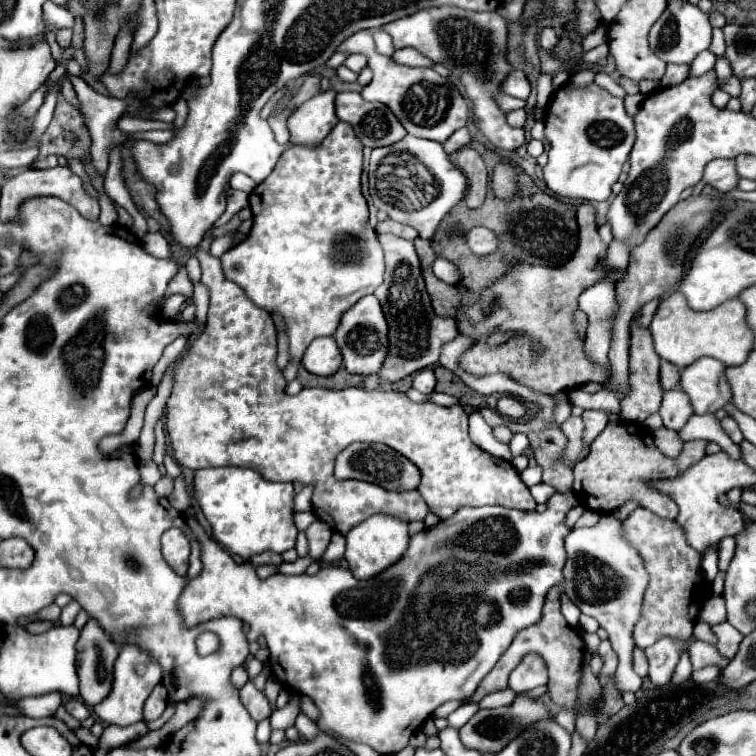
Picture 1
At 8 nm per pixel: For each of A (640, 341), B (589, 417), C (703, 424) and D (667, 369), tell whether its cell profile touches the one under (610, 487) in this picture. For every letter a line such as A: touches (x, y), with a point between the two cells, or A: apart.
A: touches (630, 422)
B: touches (594, 438)
C: touches (697, 438)
D: apart

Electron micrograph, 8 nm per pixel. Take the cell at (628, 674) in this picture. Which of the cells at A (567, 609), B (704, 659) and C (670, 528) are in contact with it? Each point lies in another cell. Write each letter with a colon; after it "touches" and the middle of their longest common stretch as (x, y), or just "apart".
A: touches (573, 603)
B: apart
C: touches (648, 578)

